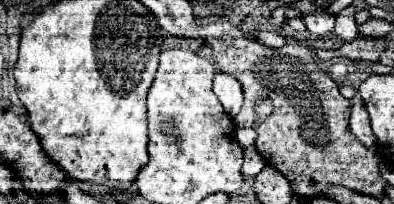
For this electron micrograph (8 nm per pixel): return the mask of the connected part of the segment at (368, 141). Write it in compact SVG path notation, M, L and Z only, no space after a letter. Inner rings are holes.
M357 102L357 104L351 106L349 128L351 128L351 134L355 134L355 138L359 138L363 142L363 146L367 146L367 148L373 148L375 146L375 136L371 134L367 110L363 110L363 104L361 102Z

